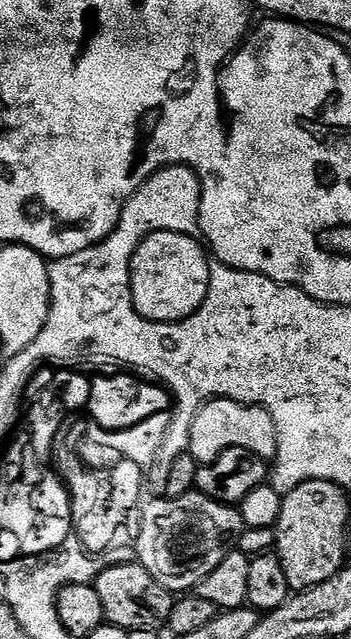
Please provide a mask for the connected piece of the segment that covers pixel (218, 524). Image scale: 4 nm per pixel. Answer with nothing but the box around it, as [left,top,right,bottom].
[136,491,244,595]

